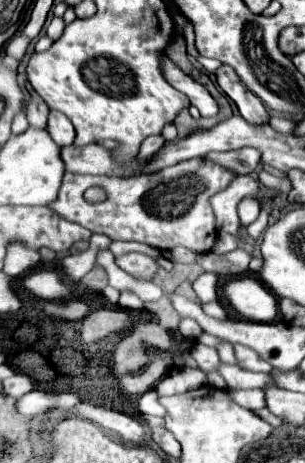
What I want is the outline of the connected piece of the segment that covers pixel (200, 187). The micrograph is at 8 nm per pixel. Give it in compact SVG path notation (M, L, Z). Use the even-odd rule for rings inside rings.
M204 159L182 161L172 167L164 167L162 171L128 179L66 173L58 199L50 203L50 209L54 209L60 217L90 229L92 233L104 233L110 239L138 241L162 251L186 247L194 253L208 253L216 241L210 197L222 191L232 179L232 171ZM90 187L102 187L106 191L106 199L98 203L86 201L84 191Z

